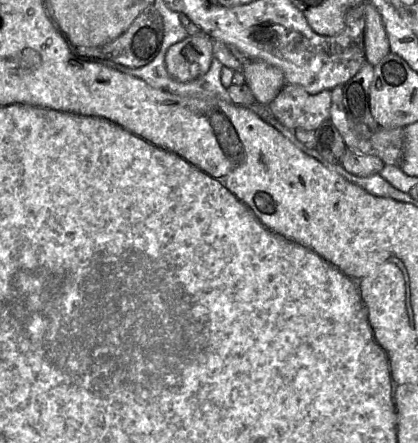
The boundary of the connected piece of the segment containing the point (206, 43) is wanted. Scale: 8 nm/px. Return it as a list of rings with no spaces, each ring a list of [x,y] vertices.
[[[201,31],[173,44],[167,50],[165,65],[173,79],[190,82],[208,71],[213,58],[213,39]]]

